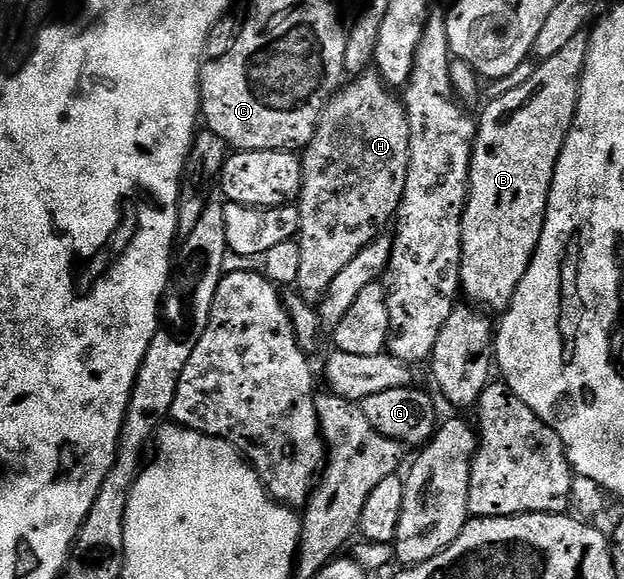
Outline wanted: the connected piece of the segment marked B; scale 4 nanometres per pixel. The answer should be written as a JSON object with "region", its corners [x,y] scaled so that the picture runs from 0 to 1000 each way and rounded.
{"region":[[[941,55],[928,57],[926,60],[920,60],[920,67],[913,67],[913,74],[907,74],[907,81],[901,81],[901,88],[894,88],[894,95],[888,95],[881,102],[875,102],[873,105],[865,105],[861,111],[861,119],[854,123],[853,128],[848,130],[846,135],[841,136],[835,147],[827,147],[822,154],[814,154],[809,157],[803,168],[795,168],[788,176],[784,178],[782,183],[776,188],[776,197],[771,199],[769,209],[766,202],[766,214],[760,223],[760,249],[755,252],[756,259],[756,295],[750,301],[750,349],[740,356],[740,373],[734,382],[734,394],[740,399],[740,440],[737,442],[737,491],[740,494],[742,511],[750,511],[758,528],[763,530],[777,530],[776,527],[784,527],[788,534],[796,534],[796,537],[806,537],[814,532],[814,525],[821,520],[821,511],[824,509],[824,503],[830,503],[830,489],[837,489],[837,482],[843,475],[843,468],[849,461],[849,454],[853,453],[854,440],[859,439],[859,428],[862,427],[862,420],[865,418],[865,408],[869,406],[869,392],[872,390],[872,380],[875,378],[875,371],[878,370],[878,345],[881,344],[881,323],[885,321],[885,311],[888,309],[888,295],[891,294],[891,283],[894,282],[894,275],[897,273],[897,263],[901,261],[901,254],[907,247],[907,240],[910,238],[910,230],[917,225],[917,214],[920,212],[920,206],[923,204],[923,187],[926,185],[926,171],[929,169],[929,133],[936,126],[936,111],[939,109],[939,95],[942,93],[942,67],[944,59]]]}

